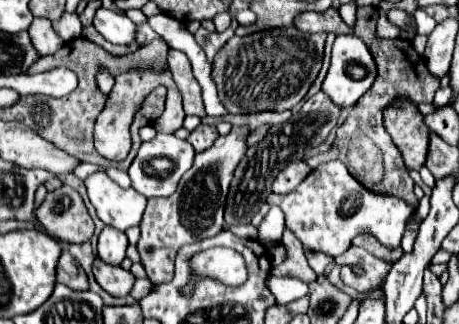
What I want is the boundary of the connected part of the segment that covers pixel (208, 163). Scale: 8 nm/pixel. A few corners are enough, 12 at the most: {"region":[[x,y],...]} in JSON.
{"region":[[231,127],[169,197],[151,197],[137,251],[153,285],[179,247],[223,229],[249,127]]}

